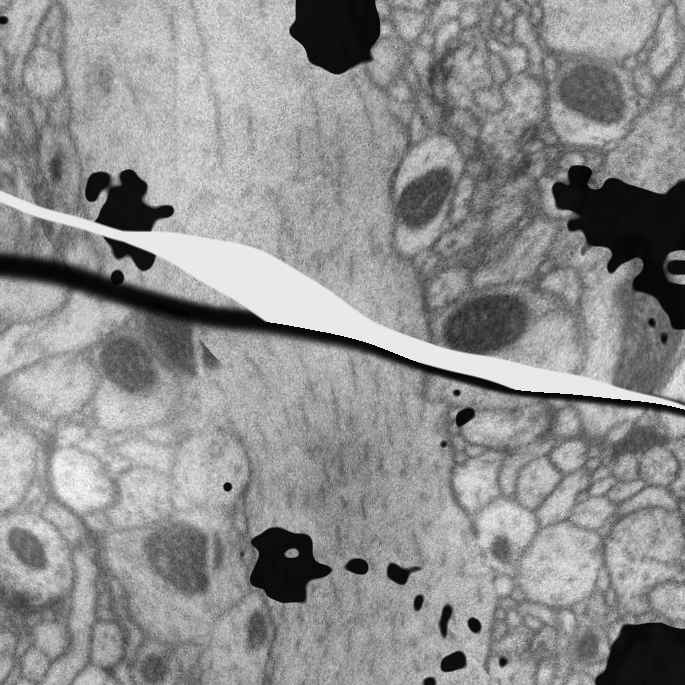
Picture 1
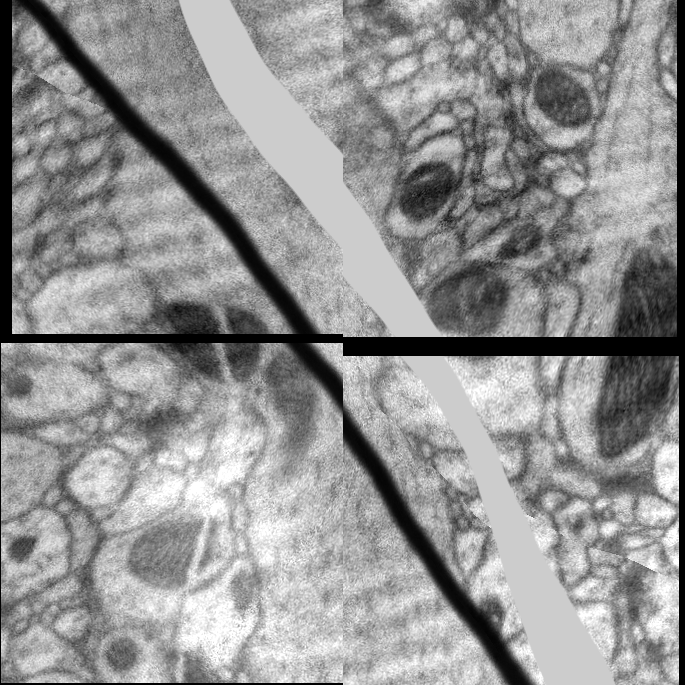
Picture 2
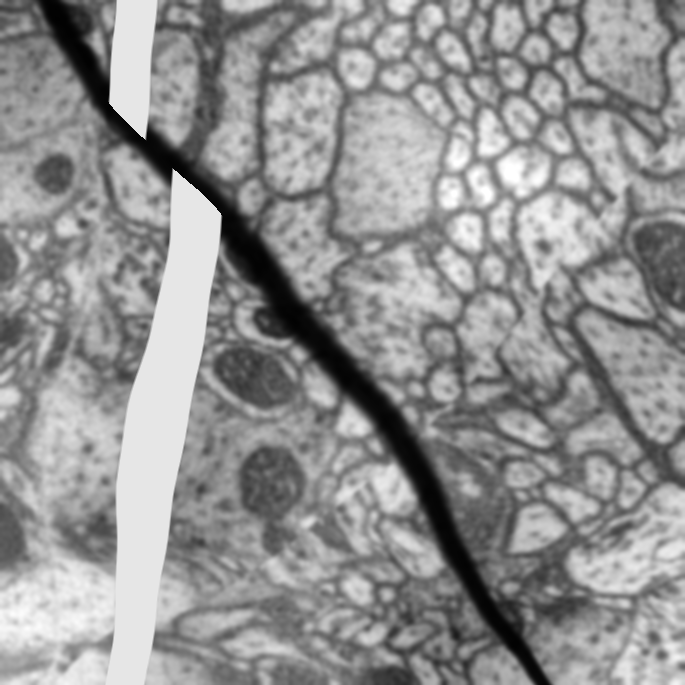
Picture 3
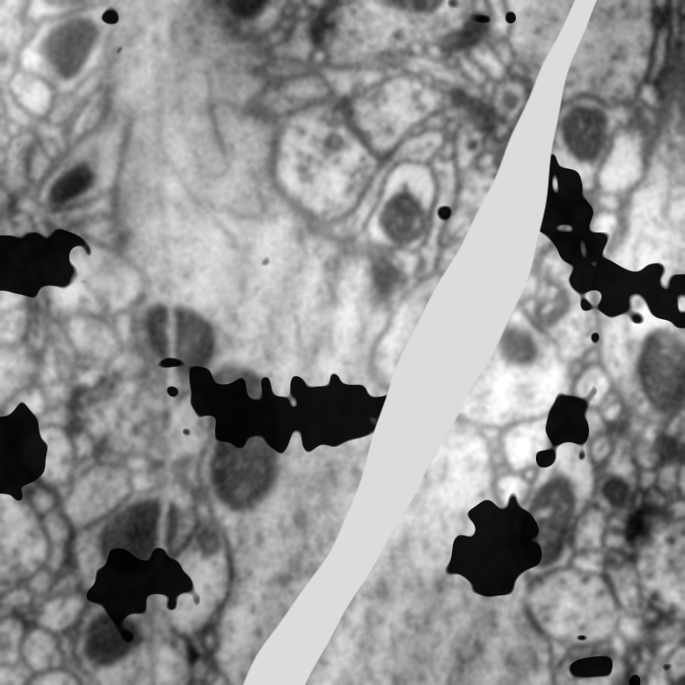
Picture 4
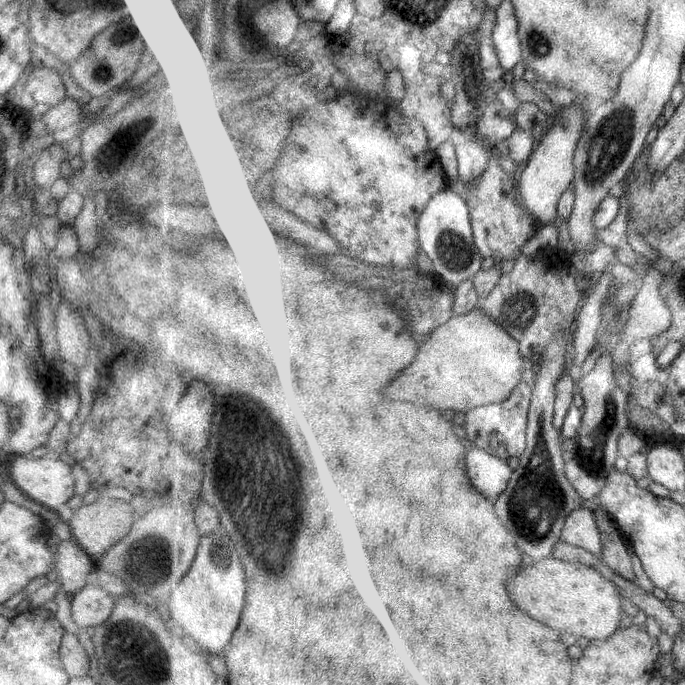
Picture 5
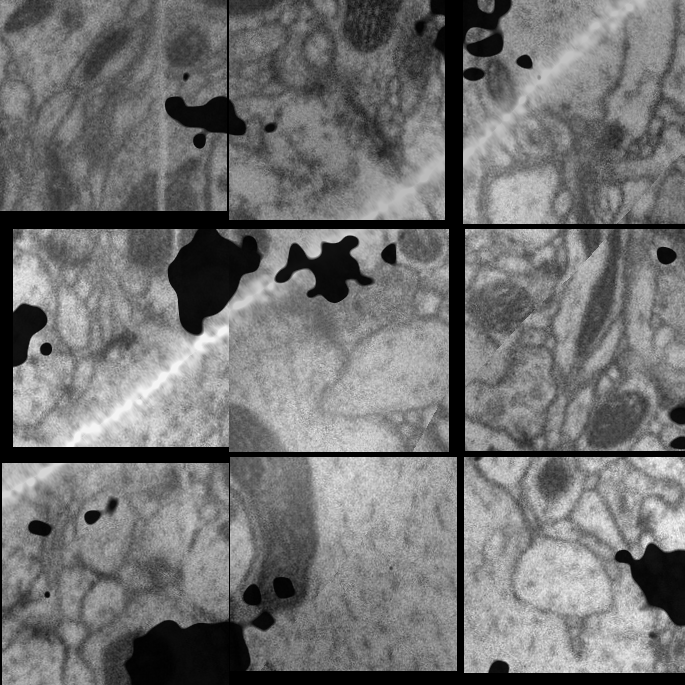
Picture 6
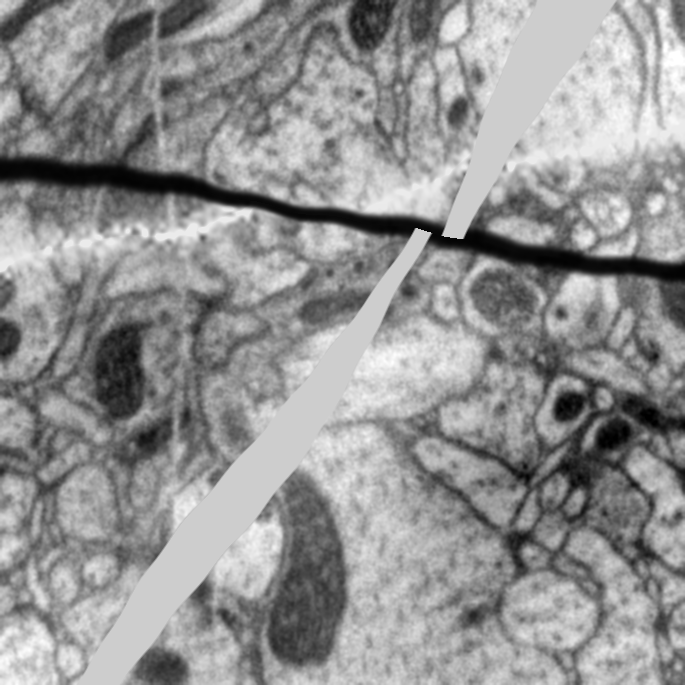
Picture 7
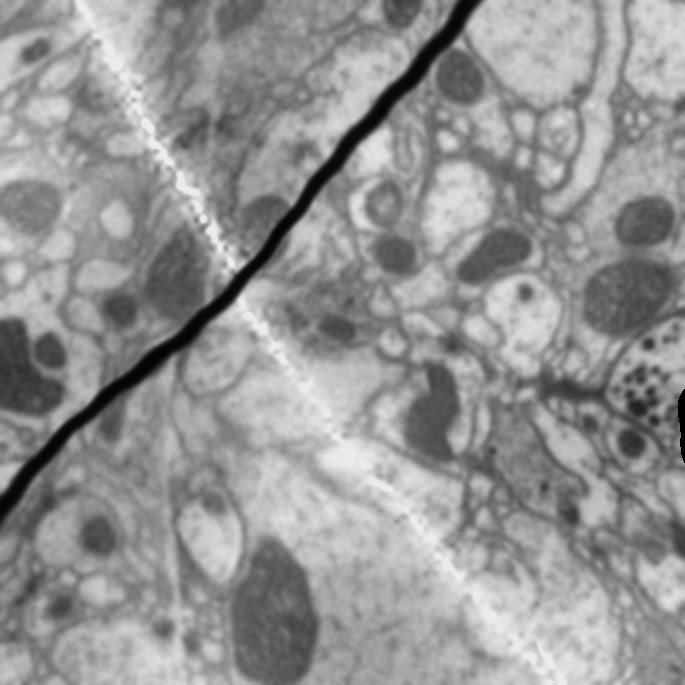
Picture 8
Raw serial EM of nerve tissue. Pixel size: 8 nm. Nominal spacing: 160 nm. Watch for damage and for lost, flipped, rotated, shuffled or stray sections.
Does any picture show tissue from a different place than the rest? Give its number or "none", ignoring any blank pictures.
3

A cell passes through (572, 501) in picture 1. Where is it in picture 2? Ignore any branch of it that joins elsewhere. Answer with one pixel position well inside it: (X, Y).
(579, 526)

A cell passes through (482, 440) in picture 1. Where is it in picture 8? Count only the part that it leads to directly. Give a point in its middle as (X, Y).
(436, 389)

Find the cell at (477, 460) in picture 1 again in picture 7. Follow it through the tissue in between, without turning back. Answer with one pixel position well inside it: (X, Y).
(488, 484)

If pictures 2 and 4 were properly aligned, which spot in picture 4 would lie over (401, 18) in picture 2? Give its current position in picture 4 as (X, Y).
(366, 33)

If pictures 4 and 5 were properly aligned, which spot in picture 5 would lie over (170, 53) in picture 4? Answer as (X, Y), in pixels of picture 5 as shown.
(217, 60)

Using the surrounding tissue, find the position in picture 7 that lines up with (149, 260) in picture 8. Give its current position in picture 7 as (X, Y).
(102, 199)

